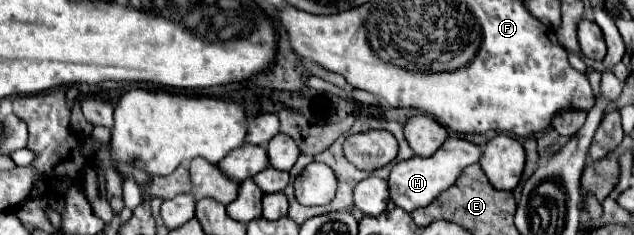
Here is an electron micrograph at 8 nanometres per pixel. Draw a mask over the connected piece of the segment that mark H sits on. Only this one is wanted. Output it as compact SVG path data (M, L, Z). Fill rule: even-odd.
M447 138L445 144L433 156L429 156L429 158L413 156L413 158L403 160L393 166L391 176L389 176L391 200L407 212L423 208L429 202L433 202L433 198L437 198L437 194L441 194L443 190L453 186L453 182L459 178L459 174L467 166L479 162L479 158L481 158L481 148L477 144L463 140L463 138Z

